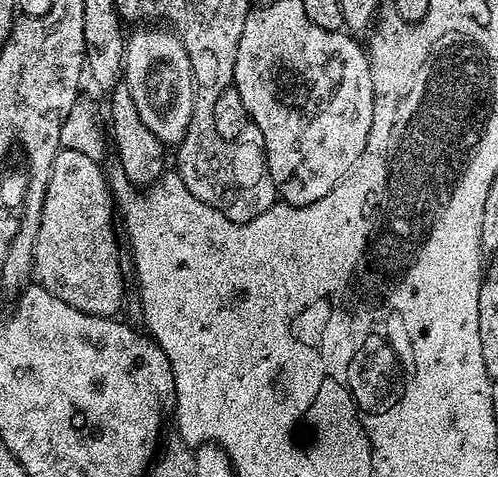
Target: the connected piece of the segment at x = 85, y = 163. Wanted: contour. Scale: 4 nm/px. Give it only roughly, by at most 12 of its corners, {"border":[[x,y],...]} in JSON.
{"border":[[61,148],[34,273],[68,307],[114,317],[126,293],[114,201],[95,158]]}

